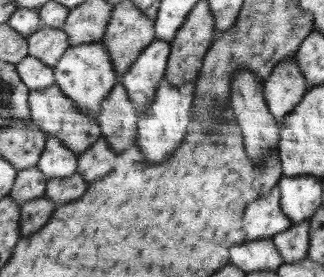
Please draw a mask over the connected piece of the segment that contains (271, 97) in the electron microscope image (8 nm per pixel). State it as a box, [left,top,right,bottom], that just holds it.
[265,58,308,126]

